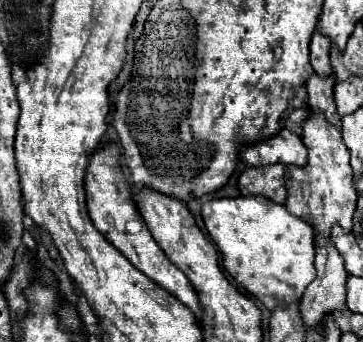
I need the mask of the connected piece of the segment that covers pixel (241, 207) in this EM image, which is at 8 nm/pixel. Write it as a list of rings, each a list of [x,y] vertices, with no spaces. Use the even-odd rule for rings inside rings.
[[[251,195],[251,197],[223,197],[223,199],[211,199],[203,203],[203,221],[209,237],[215,241],[215,245],[221,251],[223,257],[223,267],[225,271],[241,285],[245,287],[253,297],[257,297],[269,311],[277,307],[287,307],[291,303],[297,303],[307,285],[315,277],[315,249],[313,249],[313,227],[297,217],[293,217],[285,205],[279,205],[275,201],[269,201],[267,197],[261,195]]]

